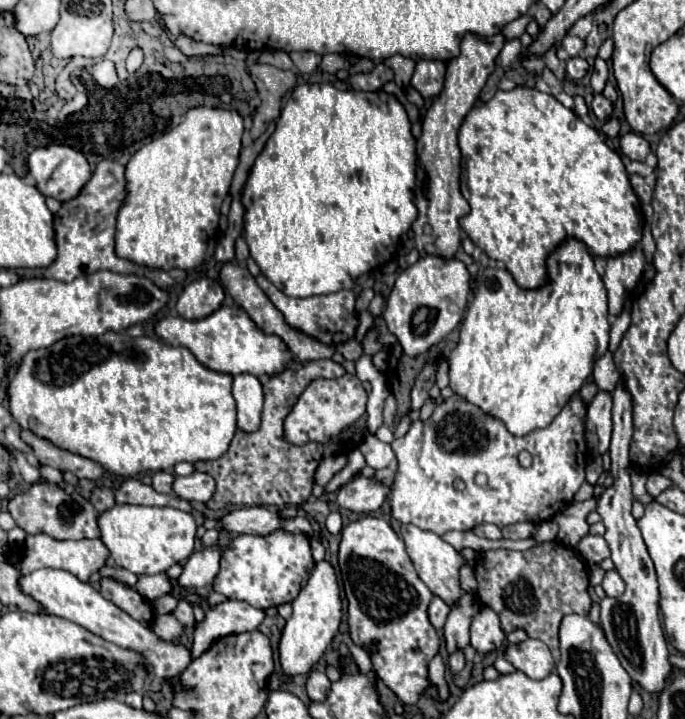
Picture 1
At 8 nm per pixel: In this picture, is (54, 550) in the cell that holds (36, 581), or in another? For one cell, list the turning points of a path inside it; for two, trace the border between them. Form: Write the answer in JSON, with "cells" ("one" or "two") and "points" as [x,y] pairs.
{"cells":"two","points":[[23,574],[43,568],[54,568],[70,572],[81,582],[89,582]]}

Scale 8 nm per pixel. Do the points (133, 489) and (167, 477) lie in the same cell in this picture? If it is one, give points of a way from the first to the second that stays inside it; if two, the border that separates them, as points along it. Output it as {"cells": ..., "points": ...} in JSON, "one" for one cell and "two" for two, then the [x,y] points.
{"cells":"two","points":[[152,485],[153,488],[157,492],[160,492],[161,494],[172,493]]}

